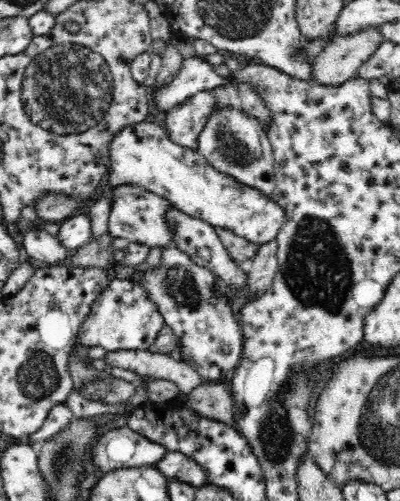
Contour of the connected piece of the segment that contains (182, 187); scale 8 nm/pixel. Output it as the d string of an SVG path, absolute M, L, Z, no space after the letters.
M138 122L126 126L123 130L116 132L108 143L108 184L111 188L122 185L136 185L142 187L162 198L168 199L172 206L217 229L226 229L245 238L248 242L263 245L277 238L277 234L283 227L287 218L286 211L280 206L271 195L264 194L260 190L243 185L229 174L216 170L196 149L189 149L170 141L163 123Z

